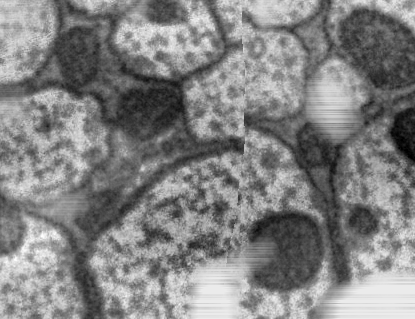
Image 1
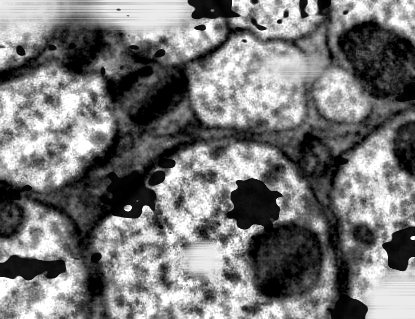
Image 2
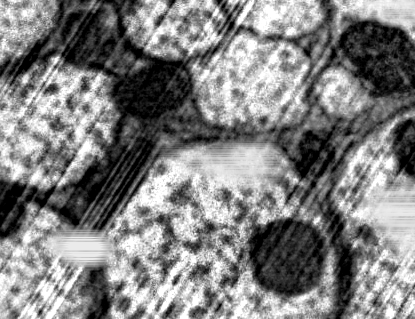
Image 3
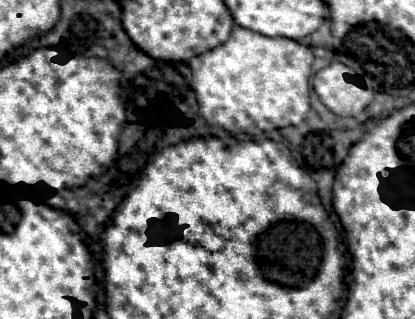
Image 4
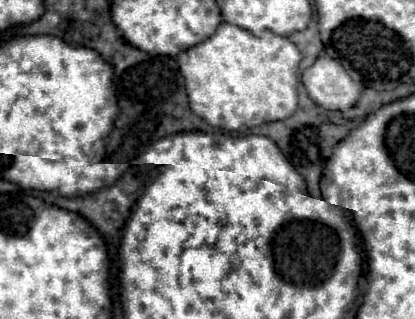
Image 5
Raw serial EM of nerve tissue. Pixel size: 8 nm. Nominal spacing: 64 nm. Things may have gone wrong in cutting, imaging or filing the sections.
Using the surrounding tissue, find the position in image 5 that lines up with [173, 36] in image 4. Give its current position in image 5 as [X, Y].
[159, 33]

